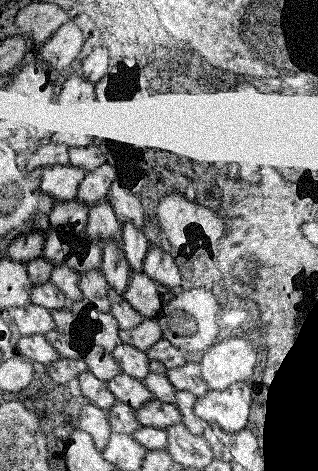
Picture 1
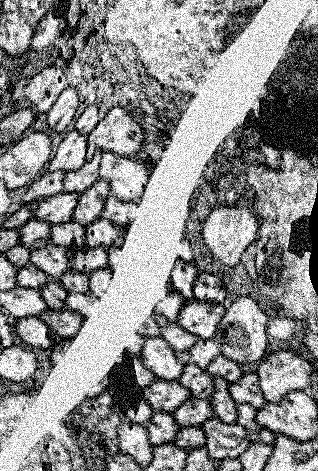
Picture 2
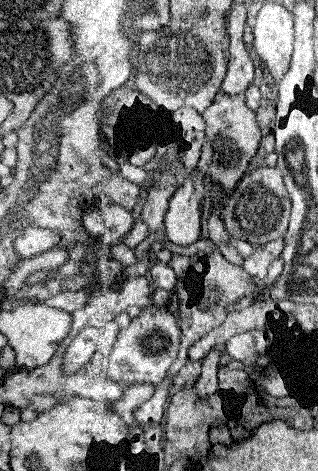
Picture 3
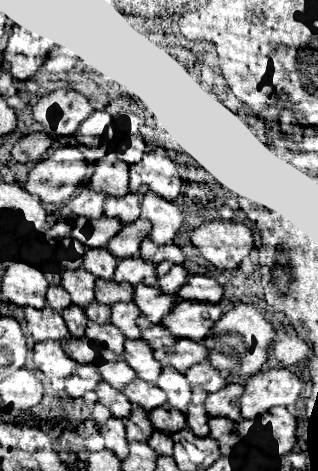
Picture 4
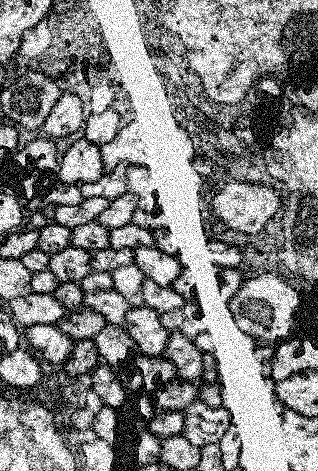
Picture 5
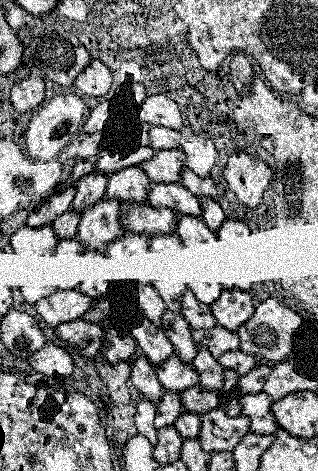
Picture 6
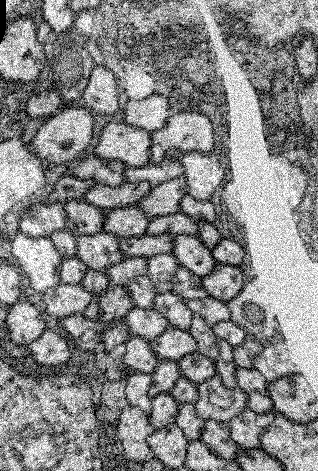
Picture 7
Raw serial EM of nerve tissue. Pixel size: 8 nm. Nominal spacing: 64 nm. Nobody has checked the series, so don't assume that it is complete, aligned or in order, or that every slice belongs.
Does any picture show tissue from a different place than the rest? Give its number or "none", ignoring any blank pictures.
3

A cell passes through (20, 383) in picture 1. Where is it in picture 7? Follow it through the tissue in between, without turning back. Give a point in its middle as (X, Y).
(50, 350)

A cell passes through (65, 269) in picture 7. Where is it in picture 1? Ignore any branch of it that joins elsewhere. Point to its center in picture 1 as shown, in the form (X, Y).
(50, 298)

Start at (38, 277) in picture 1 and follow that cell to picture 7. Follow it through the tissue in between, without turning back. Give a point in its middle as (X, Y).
(66, 244)

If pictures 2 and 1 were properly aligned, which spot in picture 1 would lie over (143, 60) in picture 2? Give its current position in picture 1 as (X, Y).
(168, 18)

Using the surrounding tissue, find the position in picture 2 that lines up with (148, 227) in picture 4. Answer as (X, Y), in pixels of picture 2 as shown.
(112, 182)

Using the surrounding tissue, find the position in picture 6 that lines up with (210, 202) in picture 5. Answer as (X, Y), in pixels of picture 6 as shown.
(221, 176)

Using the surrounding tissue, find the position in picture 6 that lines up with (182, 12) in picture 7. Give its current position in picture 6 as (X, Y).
(160, 7)

